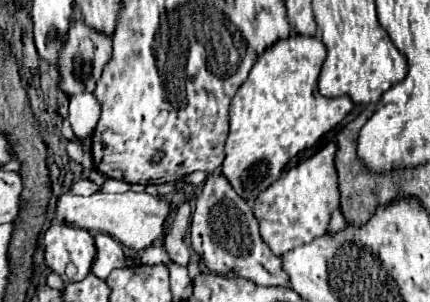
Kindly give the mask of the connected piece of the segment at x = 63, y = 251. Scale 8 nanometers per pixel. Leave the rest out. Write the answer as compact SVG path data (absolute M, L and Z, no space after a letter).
M52 225L44 235L46 265L56 271L64 283L82 281L96 259L94 237L88 229L72 225Z

